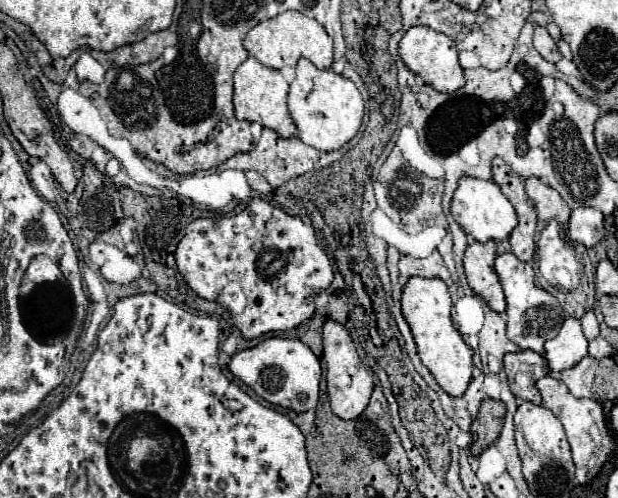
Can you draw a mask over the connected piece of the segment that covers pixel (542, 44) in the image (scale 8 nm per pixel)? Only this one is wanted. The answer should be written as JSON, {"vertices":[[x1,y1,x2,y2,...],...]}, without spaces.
{"vertices":[[536,27,534,29,534,47,536,51,550,63,558,63,562,59,558,47,556,47,556,41,548,35,546,27]]}

